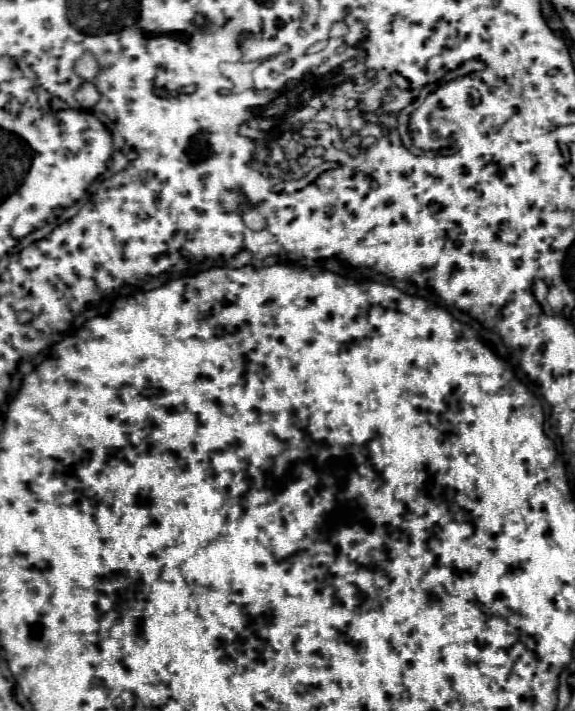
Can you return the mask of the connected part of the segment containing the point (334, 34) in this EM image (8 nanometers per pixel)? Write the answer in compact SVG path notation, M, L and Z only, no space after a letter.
M339 19L339 21L335 21L335 23L329 27L329 35L327 35L327 37L329 37L329 39L343 38L347 33L349 33L349 25L347 25L347 21Z

